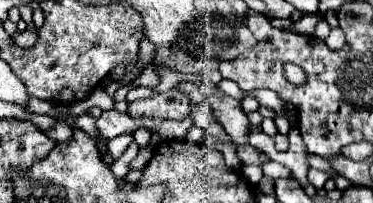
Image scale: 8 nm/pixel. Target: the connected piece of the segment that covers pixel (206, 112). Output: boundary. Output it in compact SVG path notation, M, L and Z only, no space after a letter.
M192 103L192 107L190 107L190 117L192 117L194 125L198 125L198 127L205 131L205 136L208 135L208 133L206 133L208 129L216 127L216 125L210 126L210 122L216 122L216 118L206 105L196 105L196 103Z

